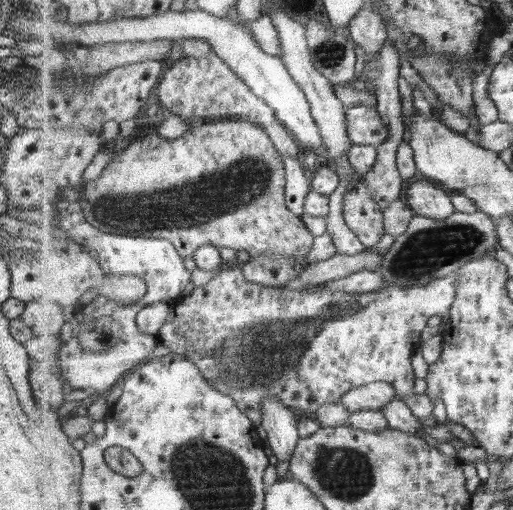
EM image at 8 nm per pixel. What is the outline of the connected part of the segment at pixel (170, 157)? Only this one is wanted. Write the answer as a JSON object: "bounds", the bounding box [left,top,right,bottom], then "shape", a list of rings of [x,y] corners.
{"bounds":[82,121,315,266],"shape":[[[202,121],[200,124],[191,128],[185,136],[177,139],[167,139],[161,137],[158,132],[151,130],[149,134],[139,141],[133,142],[122,152],[117,153],[114,159],[102,170],[101,175],[88,181],[86,192],[83,192],[82,206],[84,206],[84,216],[88,222],[96,222],[96,226],[104,226],[104,230],[116,230],[116,234],[131,234],[132,236],[145,236],[146,238],[168,239],[178,249],[183,257],[192,257],[201,247],[210,243],[220,247],[230,247],[236,250],[245,250],[251,257],[262,256],[267,252],[273,252],[279,256],[289,256],[294,260],[295,266],[307,262],[307,256],[311,253],[315,243],[315,237],[312,232],[306,228],[302,218],[297,217],[288,210],[286,202],[287,188],[287,170],[285,161],[274,148],[270,136],[265,129],[262,129],[257,123],[248,121],[226,121],[224,123],[210,123]]]}

